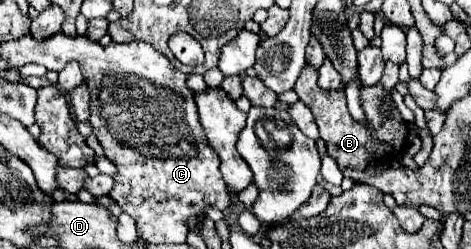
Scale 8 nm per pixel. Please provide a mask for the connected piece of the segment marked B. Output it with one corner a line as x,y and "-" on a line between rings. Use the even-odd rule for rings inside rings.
306,66
302,70
302,74
294,86
294,92
312,110
314,120
320,128
320,136
328,144
328,156
336,160
340,170
346,170
346,166
350,166
352,170
364,170
372,160
388,160
388,158
400,154
402,150
406,150
406,146
408,146
408,134
410,134
408,124
402,118
396,104
386,106
386,100
384,100
386,90
382,90
380,82
376,86
370,86
370,88
362,86
362,90
360,90
360,104
362,104
362,110
366,114
366,124
360,124
350,116
344,90
322,90
318,86
318,70
312,66
-
384,124
396,126
400,132
382,130
-
398,136
402,136
402,138
398,140

